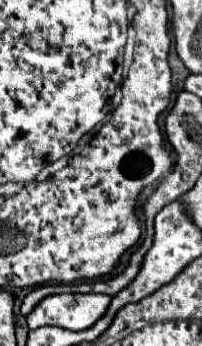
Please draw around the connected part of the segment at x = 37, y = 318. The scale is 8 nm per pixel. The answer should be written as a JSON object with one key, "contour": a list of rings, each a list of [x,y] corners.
{"contour":[[[57,294],[47,296],[27,316],[31,330],[41,326],[59,326],[67,330],[91,328],[109,308],[111,296],[103,294]]]}

